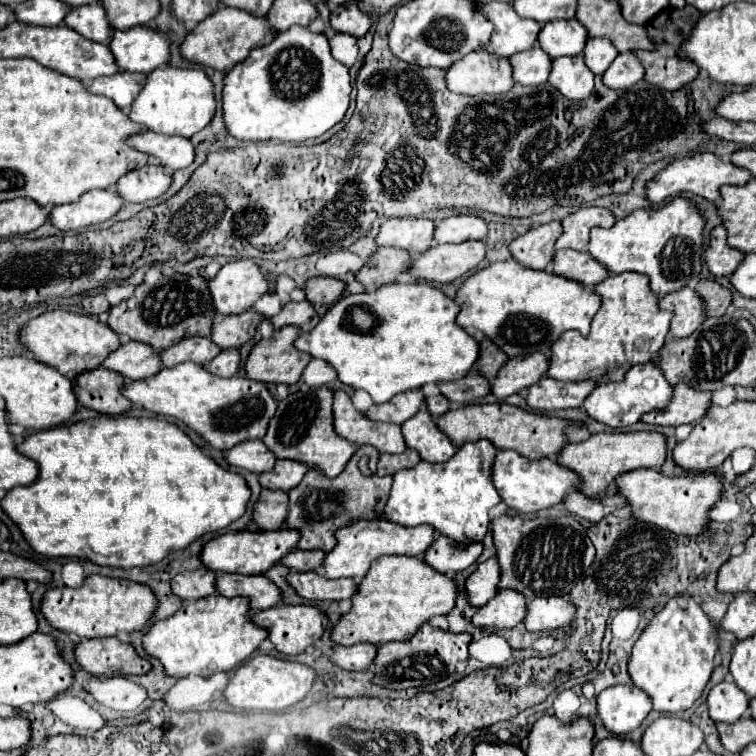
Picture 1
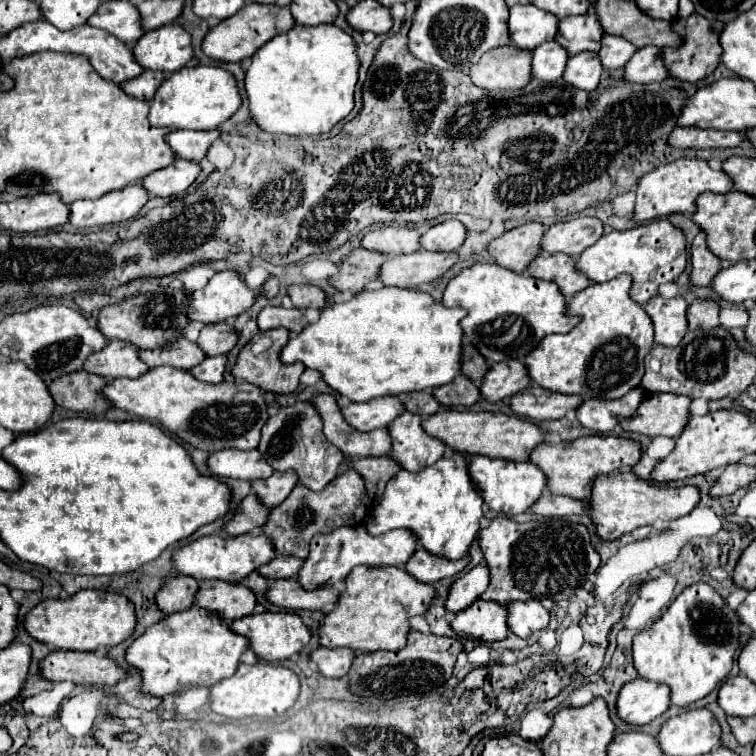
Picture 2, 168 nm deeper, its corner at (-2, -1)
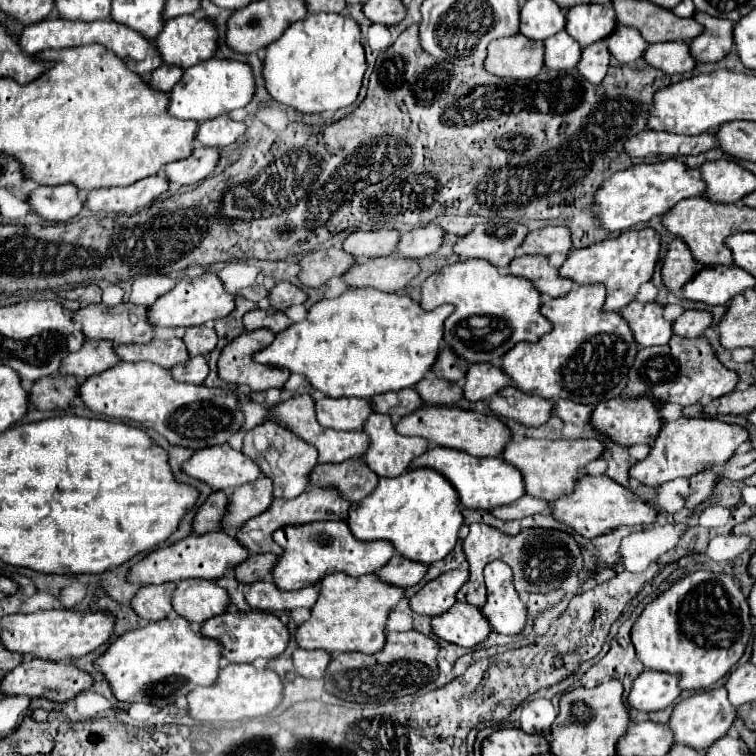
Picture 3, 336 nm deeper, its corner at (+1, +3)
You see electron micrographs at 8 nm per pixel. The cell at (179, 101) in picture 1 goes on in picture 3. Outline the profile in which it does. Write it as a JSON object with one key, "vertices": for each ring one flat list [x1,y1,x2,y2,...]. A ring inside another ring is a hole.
{"vertices":[[209,59,195,67,185,69,183,79,169,93,171,97,169,113,177,119,193,119,201,123,249,105,253,95,255,95,255,75,251,65,231,59]]}

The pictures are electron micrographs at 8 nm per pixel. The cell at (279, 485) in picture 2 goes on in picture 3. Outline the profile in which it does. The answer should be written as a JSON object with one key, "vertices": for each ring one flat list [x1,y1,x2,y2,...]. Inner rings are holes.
{"vertices":[[261,475,255,483,237,487,229,495,227,513,221,519,221,531,237,529,247,519,261,515,263,509,267,509,273,501,271,491,273,491,273,483,269,483,269,479,265,475]]}

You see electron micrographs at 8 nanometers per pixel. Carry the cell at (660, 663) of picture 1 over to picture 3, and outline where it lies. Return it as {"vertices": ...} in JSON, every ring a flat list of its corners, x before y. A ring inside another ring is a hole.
{"vertices":[[695,571,657,595,631,631,637,657,647,669,681,675,681,689,707,689,741,659,753,637,747,595,733,575]]}

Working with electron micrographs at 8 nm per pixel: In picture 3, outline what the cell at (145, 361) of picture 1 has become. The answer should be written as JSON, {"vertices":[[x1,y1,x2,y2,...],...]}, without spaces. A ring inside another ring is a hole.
{"vertices":[[85,341,85,345,77,353,69,353,69,357,65,357,65,361,61,363,61,373,83,381,91,375,107,371,117,363,119,357,115,355,109,341]]}

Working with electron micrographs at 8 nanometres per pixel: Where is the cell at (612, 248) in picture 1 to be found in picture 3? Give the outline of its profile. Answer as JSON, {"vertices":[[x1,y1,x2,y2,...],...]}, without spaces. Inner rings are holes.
{"vertices":[[653,229,629,231,619,235,617,239,605,239,585,249,575,249,573,253,567,255,567,261,561,265,559,275,575,281,577,285,597,285,597,283,603,285,607,289,603,309,621,311,635,299,639,285,651,279,657,265,657,255,659,255,659,235]]}

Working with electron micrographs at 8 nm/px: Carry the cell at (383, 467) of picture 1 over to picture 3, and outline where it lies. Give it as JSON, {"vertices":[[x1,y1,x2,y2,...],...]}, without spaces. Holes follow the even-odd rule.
{"vertices":[[347,459,333,465,317,465,309,473,309,483,321,489,337,489,347,501,365,499,375,487,379,477,359,459]]}

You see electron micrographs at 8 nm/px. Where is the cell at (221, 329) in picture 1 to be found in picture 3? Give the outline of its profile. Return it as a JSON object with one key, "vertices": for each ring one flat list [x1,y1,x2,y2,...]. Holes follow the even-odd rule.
{"vertices":[[197,325,197,327,185,329,183,341,191,357,197,357,197,355,207,357,217,345,217,333,211,325]]}

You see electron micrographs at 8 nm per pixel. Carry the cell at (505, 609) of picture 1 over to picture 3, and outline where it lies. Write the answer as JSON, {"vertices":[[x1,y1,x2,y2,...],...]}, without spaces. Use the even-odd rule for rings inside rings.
{"vertices":[[455,603,447,613,431,619,431,631,447,643,475,647,491,633,491,627,481,609,469,603]]}

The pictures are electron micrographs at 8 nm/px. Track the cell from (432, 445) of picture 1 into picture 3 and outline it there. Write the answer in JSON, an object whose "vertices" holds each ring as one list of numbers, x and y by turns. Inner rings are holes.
{"vertices":[[371,413,363,425,369,437,367,451,359,457,379,477,399,477,407,471,409,463,427,451,429,441,421,437,399,435,389,415]]}

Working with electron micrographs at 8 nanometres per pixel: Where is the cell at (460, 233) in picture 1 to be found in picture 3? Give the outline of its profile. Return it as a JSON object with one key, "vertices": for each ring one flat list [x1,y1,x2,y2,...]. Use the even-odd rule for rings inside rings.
{"vertices":[[425,225,401,235,395,255,407,259,421,259,435,253,443,243,443,229,437,225]]}

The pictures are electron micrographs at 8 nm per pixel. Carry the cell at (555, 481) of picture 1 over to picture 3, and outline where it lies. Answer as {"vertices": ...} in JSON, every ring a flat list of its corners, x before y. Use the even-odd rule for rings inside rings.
{"vertices":[[431,447,421,457,417,457,413,465,409,465,409,469,417,469,417,467,429,467,439,471,443,477,447,477,453,489,457,489,459,503,467,509,487,511,497,505,509,505,525,493,521,473,513,465,505,463,501,457,473,457,455,449]]}

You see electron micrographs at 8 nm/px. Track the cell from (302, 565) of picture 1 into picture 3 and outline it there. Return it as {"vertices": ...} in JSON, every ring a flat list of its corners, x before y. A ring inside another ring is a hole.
{"vertices":[[273,553,249,555,249,559,245,559,241,565,237,565,235,579,239,583,245,583,245,585,251,585,255,581,261,581,263,577,269,575,269,571,273,569,273,563,275,561,277,561,277,557]]}

